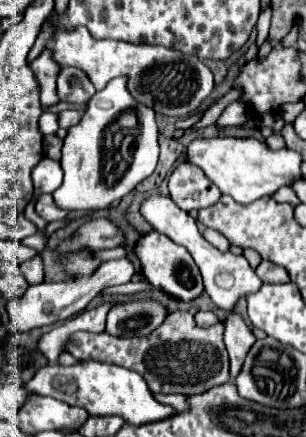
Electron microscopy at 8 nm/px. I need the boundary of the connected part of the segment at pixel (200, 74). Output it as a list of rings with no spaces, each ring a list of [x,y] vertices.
[[[84,26],[72,32],[60,30],[54,34],[54,60],[60,66],[74,66],[84,70],[96,90],[106,88],[106,84],[116,76],[126,76],[128,92],[132,92],[140,104],[168,118],[188,118],[196,114],[200,104],[214,88],[210,68],[196,56],[188,56],[158,44],[130,44],[112,38],[96,40]]]

